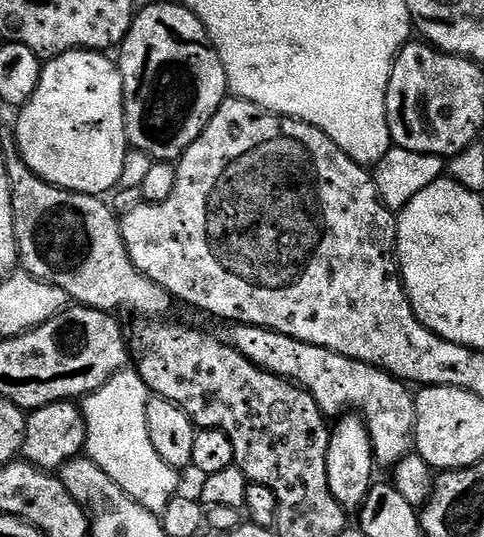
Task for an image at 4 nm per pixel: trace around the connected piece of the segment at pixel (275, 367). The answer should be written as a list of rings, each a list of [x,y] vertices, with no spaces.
[[[237,323],[226,335],[231,346],[263,370],[293,381],[313,396],[317,406],[328,418],[338,416],[346,408],[360,408],[368,414],[364,423],[370,432],[375,463],[395,467],[417,447],[415,440],[416,406],[413,391],[401,379],[378,366],[354,361],[332,349],[310,345],[306,341],[284,336],[274,330]]]

